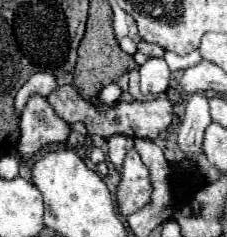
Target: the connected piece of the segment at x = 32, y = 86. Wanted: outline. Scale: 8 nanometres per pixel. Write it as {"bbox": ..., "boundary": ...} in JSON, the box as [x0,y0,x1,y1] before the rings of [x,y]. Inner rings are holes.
{"bbox":[21,73,57,97],"boundary":[[[35,73],[35,75],[31,75],[31,79],[21,87],[21,93],[25,93],[25,97],[29,97],[29,95],[47,97],[55,87],[57,87],[55,75],[51,75],[51,73]]]}

